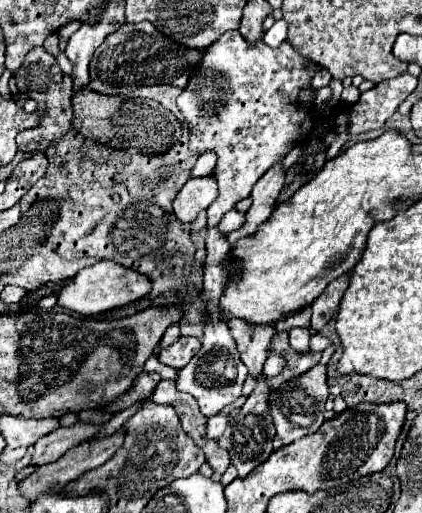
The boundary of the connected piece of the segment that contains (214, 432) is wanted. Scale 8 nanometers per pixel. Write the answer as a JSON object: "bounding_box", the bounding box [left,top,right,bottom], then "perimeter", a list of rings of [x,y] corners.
{"bounding_box":[206,413,232,441],"perimeter":[[[229,413],[228,417],[224,415],[215,415],[206,421],[206,435],[208,439],[218,441],[218,437],[224,433],[232,415]]]}

